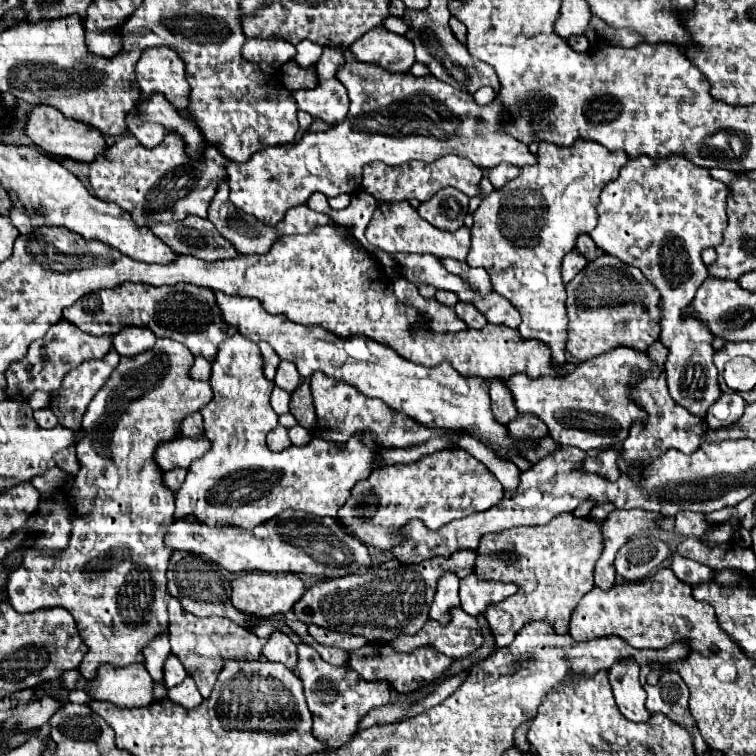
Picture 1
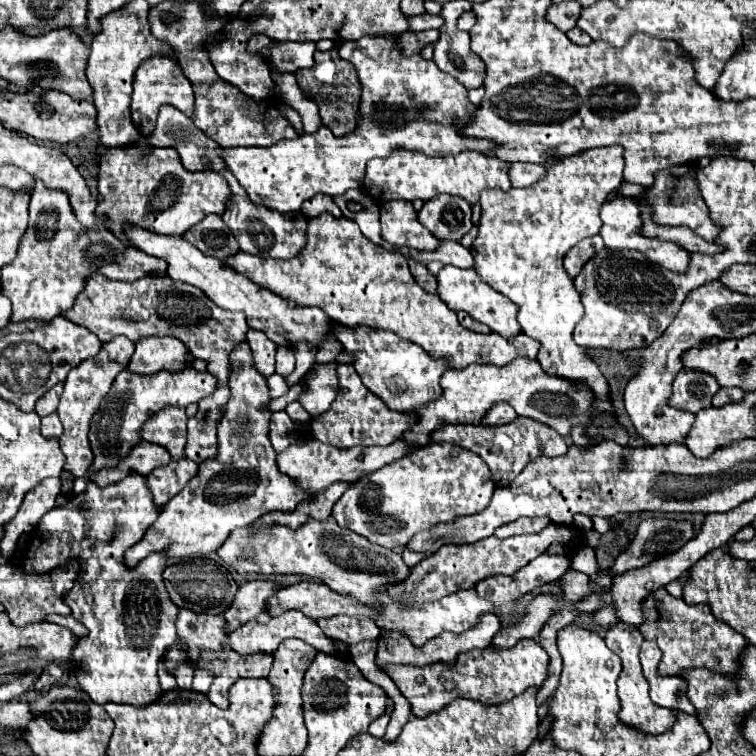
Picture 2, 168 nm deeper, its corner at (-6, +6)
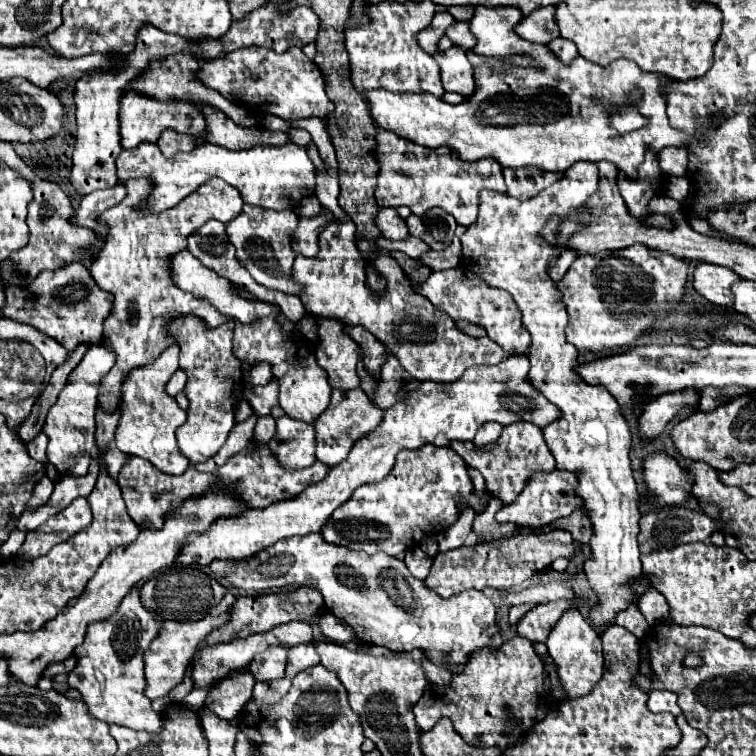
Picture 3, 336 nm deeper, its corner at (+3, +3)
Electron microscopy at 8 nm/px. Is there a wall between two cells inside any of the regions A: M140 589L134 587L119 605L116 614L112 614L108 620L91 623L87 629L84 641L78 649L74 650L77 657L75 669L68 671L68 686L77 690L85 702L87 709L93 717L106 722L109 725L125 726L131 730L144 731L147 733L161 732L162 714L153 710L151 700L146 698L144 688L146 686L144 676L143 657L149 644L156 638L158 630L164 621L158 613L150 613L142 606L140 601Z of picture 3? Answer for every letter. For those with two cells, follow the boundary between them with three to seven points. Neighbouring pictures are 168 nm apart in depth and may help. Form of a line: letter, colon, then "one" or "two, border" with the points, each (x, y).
A: one

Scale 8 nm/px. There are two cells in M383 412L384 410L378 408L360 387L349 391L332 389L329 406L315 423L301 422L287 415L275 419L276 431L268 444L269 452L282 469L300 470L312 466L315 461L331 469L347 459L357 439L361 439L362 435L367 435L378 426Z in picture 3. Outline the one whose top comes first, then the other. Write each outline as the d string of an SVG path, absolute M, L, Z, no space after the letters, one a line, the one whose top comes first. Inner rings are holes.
M360 387L349 391L332 389L329 406L313 423L316 433L317 461L325 464L329 469L344 462L353 448L354 442L378 426L383 412L384 410L378 408Z
M285 415L275 419L276 431L269 452L282 469L300 470L312 466L316 458L316 433L312 424Z

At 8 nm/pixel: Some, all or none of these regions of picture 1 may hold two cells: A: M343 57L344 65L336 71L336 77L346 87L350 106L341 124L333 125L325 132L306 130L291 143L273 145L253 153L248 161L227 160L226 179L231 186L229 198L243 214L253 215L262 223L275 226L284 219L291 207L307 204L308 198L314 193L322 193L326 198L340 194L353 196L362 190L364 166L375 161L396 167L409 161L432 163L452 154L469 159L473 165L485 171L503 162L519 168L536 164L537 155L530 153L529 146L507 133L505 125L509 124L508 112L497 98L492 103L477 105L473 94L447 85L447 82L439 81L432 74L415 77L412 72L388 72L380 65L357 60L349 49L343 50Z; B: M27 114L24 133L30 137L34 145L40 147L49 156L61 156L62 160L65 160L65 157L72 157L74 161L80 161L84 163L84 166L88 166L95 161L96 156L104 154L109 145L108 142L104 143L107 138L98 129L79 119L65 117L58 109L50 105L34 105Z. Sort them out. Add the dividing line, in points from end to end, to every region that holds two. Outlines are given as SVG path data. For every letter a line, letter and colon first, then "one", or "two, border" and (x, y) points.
A: one
B: one

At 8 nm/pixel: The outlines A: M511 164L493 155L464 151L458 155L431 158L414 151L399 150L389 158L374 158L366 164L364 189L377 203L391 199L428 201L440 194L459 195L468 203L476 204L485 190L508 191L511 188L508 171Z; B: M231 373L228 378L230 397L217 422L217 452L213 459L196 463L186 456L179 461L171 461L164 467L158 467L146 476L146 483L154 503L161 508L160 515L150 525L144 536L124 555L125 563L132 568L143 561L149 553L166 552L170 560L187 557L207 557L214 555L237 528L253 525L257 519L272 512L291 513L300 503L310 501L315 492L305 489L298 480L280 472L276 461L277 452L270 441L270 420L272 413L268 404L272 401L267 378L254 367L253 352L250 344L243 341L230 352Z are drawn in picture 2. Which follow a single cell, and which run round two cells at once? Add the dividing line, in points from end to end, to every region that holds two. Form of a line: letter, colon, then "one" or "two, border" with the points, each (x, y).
A: one
B: two, border (198, 463), (197, 470), (184, 486), (160, 507)

